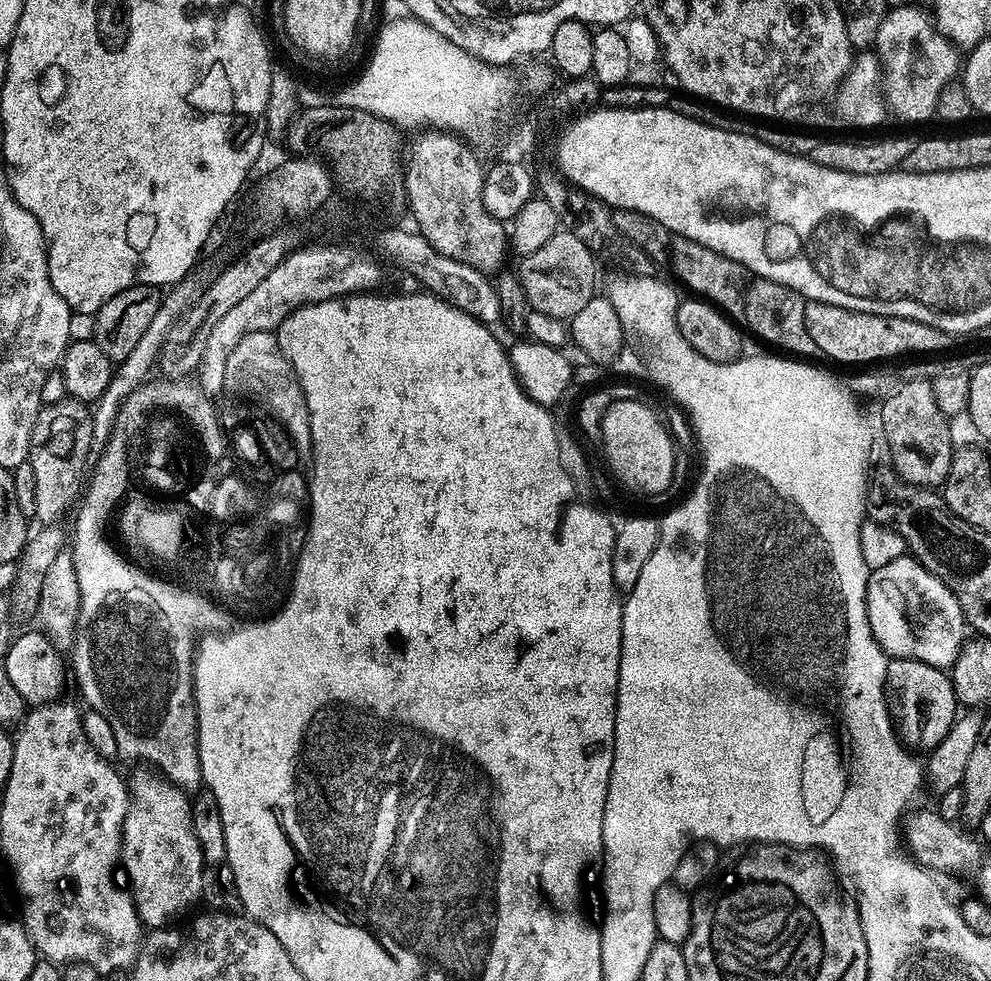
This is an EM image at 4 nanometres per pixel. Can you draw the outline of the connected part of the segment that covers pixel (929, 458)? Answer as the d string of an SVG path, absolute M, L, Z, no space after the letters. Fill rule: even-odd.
M926 381L909 382L898 394L891 395L879 405L880 424L884 427L884 440L888 443L888 456L890 466L907 484L922 486L933 490L939 489L948 477L948 471L952 465L952 432L948 429L949 417L944 415L934 398L934 390L931 383Z

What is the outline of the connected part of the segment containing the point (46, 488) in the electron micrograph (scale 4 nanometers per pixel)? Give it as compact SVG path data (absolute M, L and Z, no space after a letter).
M71 398L45 404L36 415L26 462L34 466L35 519L41 525L59 525L59 520L73 511L81 495L82 481L90 464L92 415L85 401Z

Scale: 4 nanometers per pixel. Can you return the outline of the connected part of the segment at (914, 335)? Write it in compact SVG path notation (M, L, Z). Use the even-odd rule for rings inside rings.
M817 300L807 301L804 305L804 321L806 322L806 330L810 334L810 338L814 338L814 346L816 347L817 353L823 354L825 352L826 355L829 356L832 360L837 360L840 364L864 364L860 366L872 366L875 360L886 360L882 362L892 362L896 359L895 356L904 356L900 358L908 358L912 355L911 352L928 352L924 354L940 354L938 352L942 351L943 348L948 348L954 343L954 337L951 332L943 332L942 330L938 330L934 326L926 326L922 322L918 322L917 320L899 320L896 316L875 316L874 314L866 314L865 312L851 312L850 310L846 310L845 308L839 308L838 306L834 306L833 304L827 304L826 302L818 302Z

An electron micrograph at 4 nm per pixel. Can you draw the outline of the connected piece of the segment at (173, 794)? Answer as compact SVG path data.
M142 766L146 768L136 768L132 772L132 777L129 775L126 780L128 790L128 813L124 819L124 838L120 845L120 854L122 857L122 872L128 875L127 887L130 889L130 895L133 903L136 904L136 912L140 915L141 925L147 926L149 929L163 928L169 923L171 916L180 916L196 899L200 896L200 891L204 888L204 871L206 865L204 863L204 855L202 854L202 846L198 844L198 838L194 832L192 825L192 802L189 793L184 789L179 788L173 784L167 776L161 774L159 771L153 770L151 767Z

